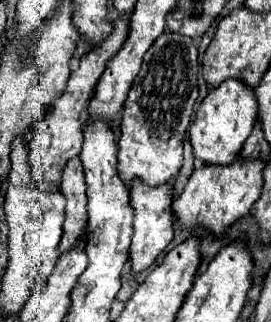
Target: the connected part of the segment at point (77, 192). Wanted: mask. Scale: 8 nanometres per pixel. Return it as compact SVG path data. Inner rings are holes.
M78 156L72 158L64 168L60 192L66 198L66 222L60 242L60 254L64 254L84 236L86 228L86 182Z

